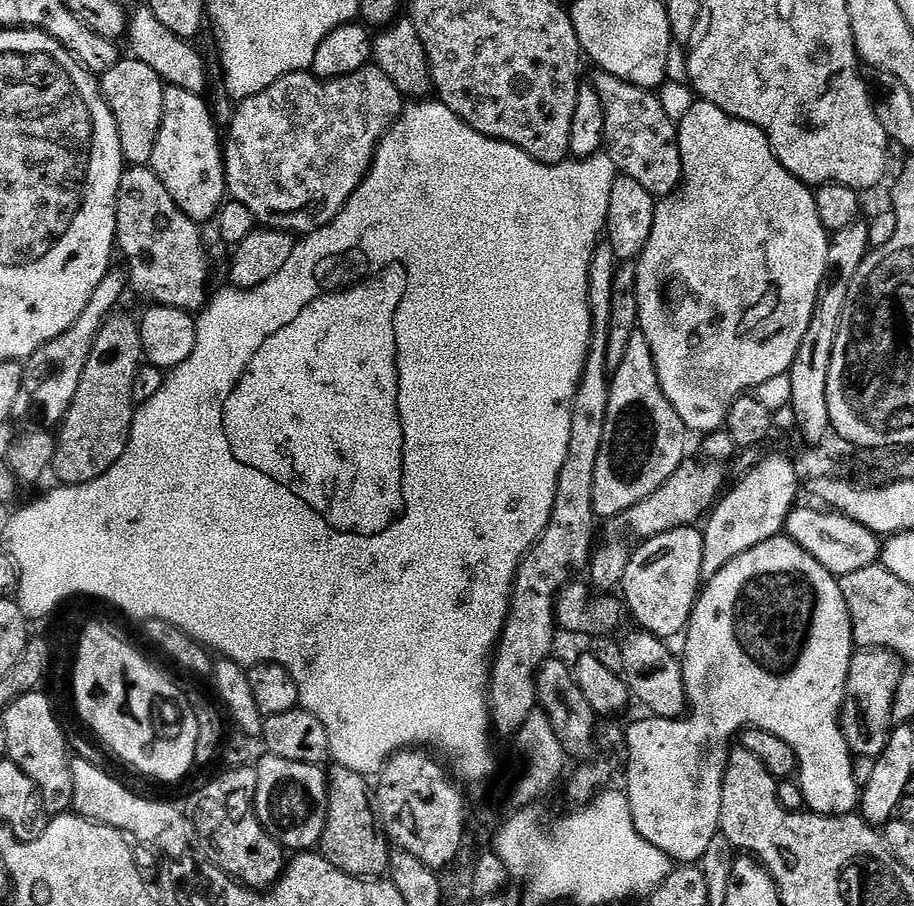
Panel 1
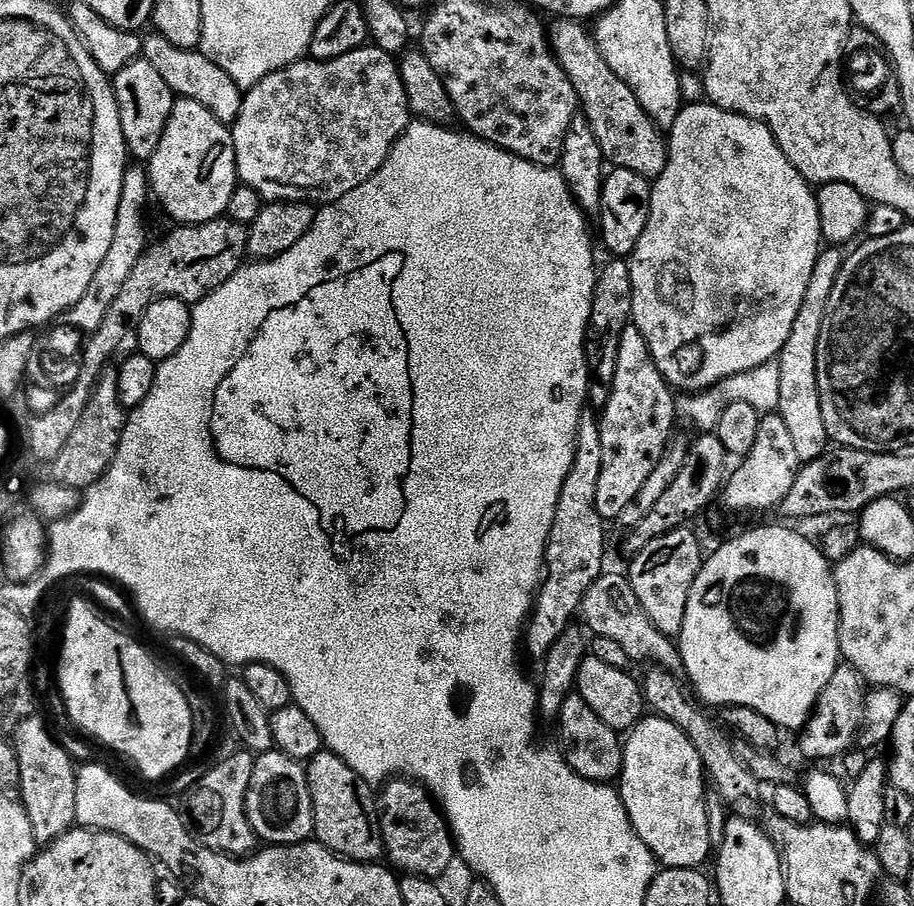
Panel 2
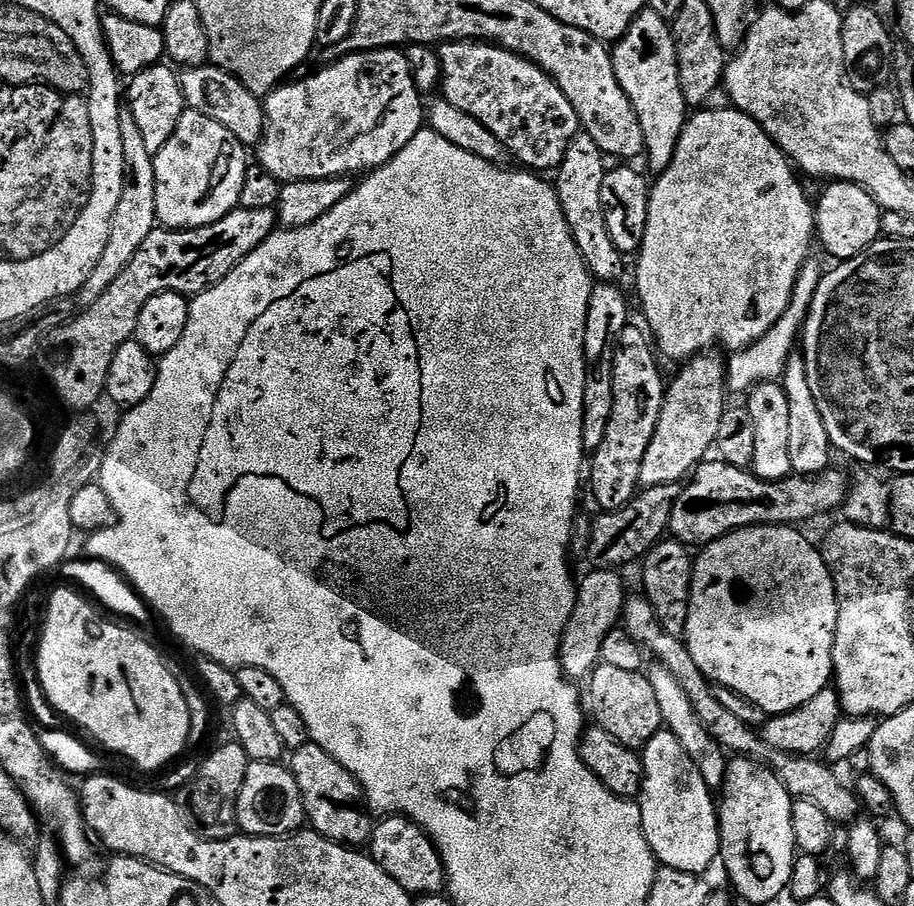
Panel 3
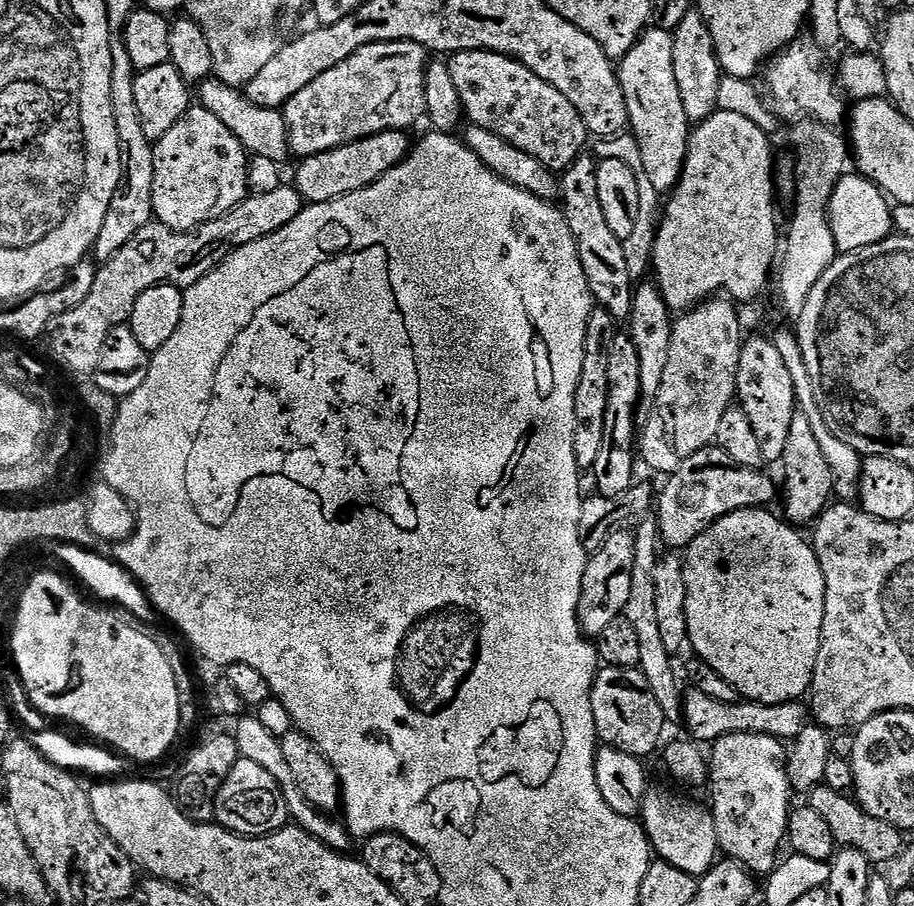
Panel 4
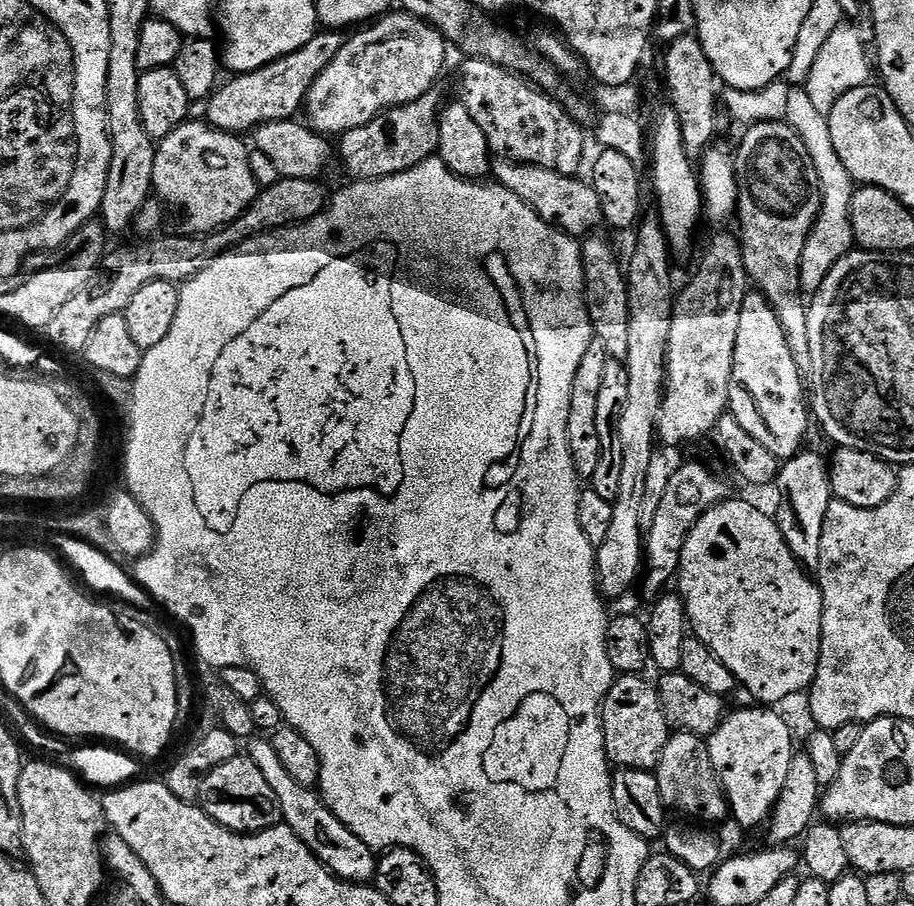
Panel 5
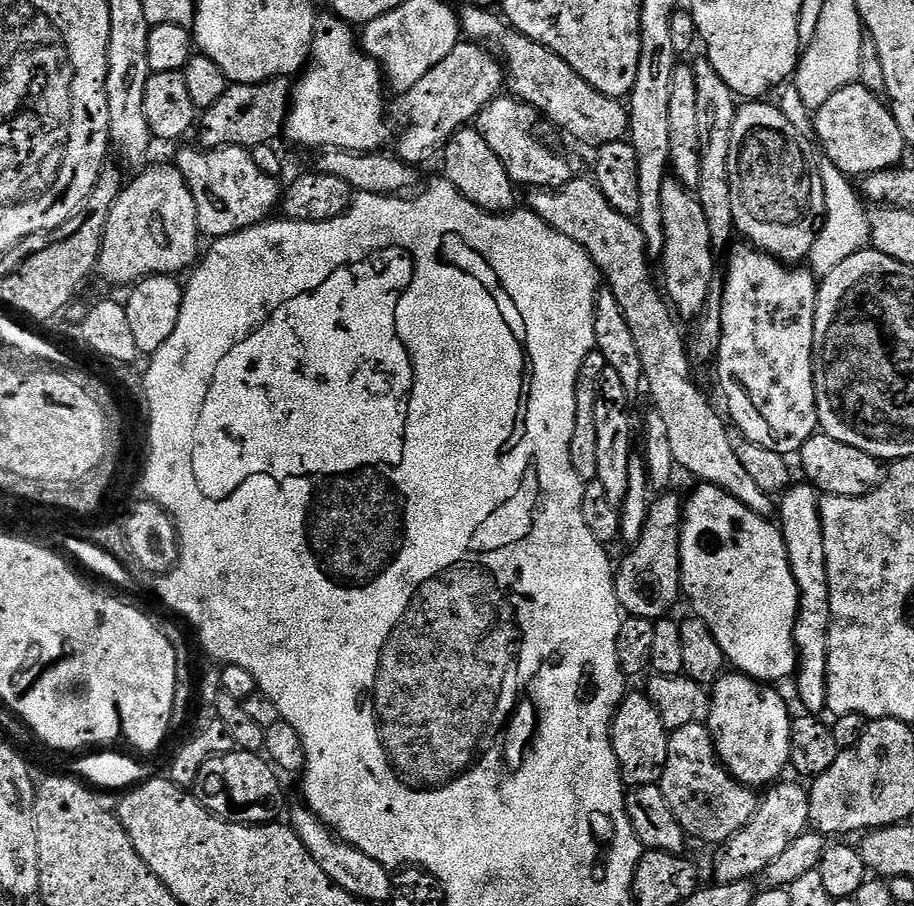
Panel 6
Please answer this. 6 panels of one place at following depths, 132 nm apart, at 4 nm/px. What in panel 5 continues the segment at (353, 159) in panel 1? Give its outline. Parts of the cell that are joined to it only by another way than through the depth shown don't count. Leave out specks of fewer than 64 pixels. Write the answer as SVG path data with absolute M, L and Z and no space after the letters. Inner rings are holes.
M403 10L393 11L352 35L347 37L342 50L338 50L326 70L318 74L308 92L306 120L312 131L320 133L321 136L339 138L358 126L366 126L366 122L382 115L386 110L414 102L422 98L422 94L433 91L437 87L436 79L444 68L444 59L447 58L448 52L450 53L449 45L440 31Z

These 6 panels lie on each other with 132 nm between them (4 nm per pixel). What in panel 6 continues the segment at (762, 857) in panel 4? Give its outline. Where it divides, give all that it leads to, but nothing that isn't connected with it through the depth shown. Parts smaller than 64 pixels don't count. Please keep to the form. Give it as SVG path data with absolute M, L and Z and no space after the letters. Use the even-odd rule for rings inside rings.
M735 670L720 677L710 688L712 705L708 711L706 727L716 744L716 754L728 773L740 784L746 784L753 790L760 790L763 784L772 786L781 779L784 767L789 767L792 758L792 722L793 713L788 713L788 704L775 692L768 682L752 680Z

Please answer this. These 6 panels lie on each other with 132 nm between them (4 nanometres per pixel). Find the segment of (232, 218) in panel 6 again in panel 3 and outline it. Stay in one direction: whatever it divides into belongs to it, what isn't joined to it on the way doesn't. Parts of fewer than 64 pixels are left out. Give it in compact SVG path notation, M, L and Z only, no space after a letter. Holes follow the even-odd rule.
M185 110L170 142L154 156L156 179L156 219L163 227L201 228L230 214L240 203L242 182L250 167L249 149L226 126Z

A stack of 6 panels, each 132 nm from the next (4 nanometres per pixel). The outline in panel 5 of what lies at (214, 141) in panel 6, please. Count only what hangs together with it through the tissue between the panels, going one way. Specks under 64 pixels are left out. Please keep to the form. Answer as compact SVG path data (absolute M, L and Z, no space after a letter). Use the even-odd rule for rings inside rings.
M336 30L321 31L302 50L266 66L262 70L241 72L231 77L232 81L221 83L206 102L207 123L219 132L233 134L255 133L257 128L270 122L293 119L296 111L305 107L312 83L326 70L328 63L336 57L346 43L345 37Z

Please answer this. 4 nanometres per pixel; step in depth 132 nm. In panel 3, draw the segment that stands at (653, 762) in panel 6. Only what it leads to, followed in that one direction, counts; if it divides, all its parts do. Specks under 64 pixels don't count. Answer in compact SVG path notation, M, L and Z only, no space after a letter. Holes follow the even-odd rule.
M600 664L595 668L586 681L586 708L594 719L595 727L606 730L622 746L643 749L654 734L661 731L662 714L658 710L658 701L654 690L650 687L644 672L617 670L615 666ZM592 711L592 712L591 712Z

